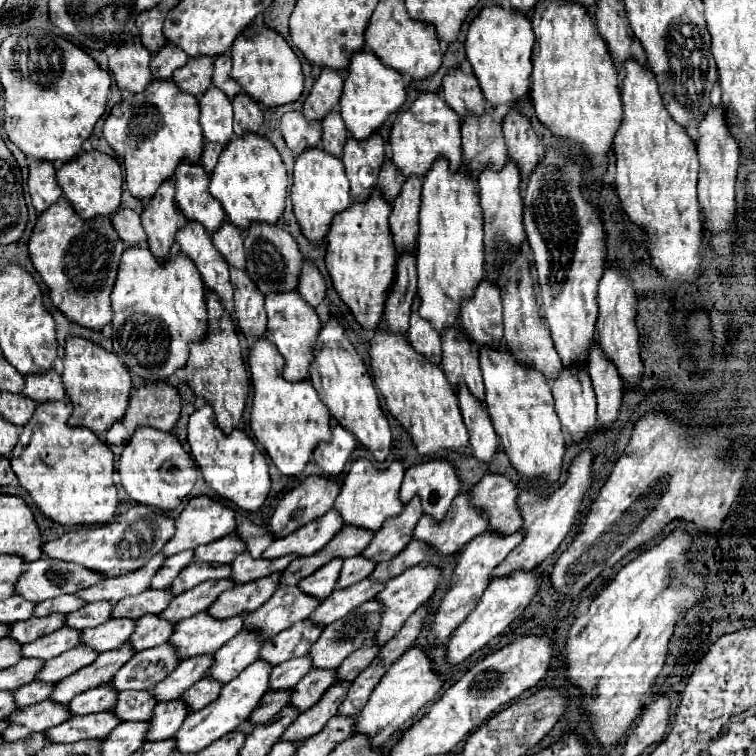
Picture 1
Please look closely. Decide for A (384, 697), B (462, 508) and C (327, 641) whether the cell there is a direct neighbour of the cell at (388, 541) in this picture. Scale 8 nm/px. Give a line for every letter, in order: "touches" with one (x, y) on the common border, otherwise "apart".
A: apart
B: touches (415, 526)
C: apart

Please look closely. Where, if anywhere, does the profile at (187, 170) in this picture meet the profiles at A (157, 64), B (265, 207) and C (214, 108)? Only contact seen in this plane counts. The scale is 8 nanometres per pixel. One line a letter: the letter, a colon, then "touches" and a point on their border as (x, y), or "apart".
A: apart
B: touches (216, 199)
C: apart

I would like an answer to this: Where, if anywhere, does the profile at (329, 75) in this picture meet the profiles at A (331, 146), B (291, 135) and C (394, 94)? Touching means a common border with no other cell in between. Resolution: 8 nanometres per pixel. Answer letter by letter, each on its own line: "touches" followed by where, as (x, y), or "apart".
A: touches (328, 113)
B: touches (307, 120)
C: touches (341, 92)

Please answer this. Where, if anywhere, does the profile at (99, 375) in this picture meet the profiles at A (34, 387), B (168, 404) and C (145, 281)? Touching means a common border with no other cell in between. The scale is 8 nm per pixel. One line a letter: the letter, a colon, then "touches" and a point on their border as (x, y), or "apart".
A: touches (63, 387)
B: touches (128, 403)
C: touches (121, 361)

